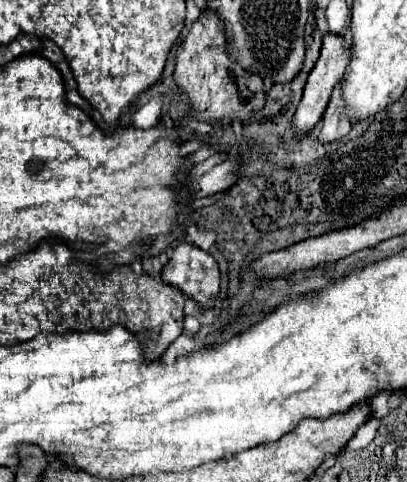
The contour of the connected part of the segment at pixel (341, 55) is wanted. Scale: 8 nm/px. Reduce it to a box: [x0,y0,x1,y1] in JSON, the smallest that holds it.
[293,30,351,134]

